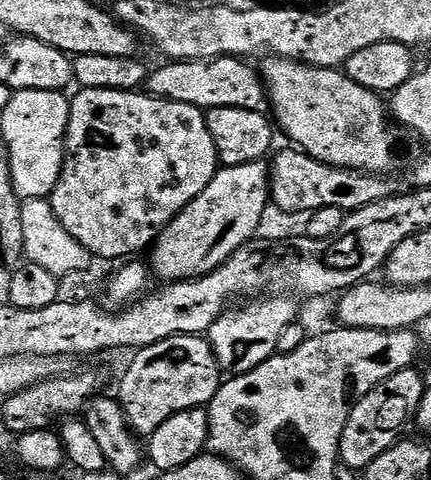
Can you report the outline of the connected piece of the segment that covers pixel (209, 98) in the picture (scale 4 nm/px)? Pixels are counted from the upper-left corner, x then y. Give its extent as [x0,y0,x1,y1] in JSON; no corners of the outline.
[145,55,268,112]

